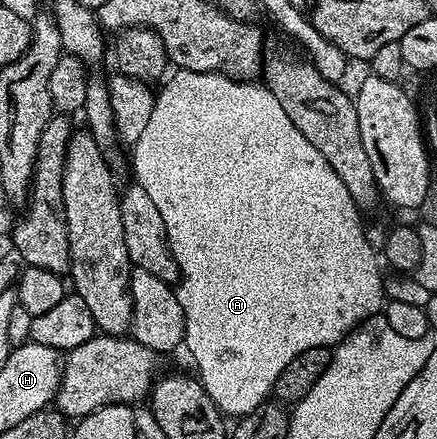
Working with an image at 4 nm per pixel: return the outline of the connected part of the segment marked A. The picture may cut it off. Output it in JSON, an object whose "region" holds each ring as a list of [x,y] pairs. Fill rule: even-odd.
{"region":[[[178,70],[173,74],[174,77],[171,75],[161,85],[162,92],[160,88],[155,95],[148,126],[144,126],[144,134],[140,134],[140,138],[132,145],[133,179],[144,186],[144,190],[148,190],[148,198],[152,198],[156,210],[160,210],[160,218],[166,227],[166,242],[178,264],[176,291],[180,310],[184,310],[184,348],[185,351],[190,351],[190,356],[198,367],[197,379],[201,380],[203,390],[223,414],[241,418],[267,403],[268,397],[273,393],[276,378],[280,378],[284,366],[288,366],[292,358],[304,354],[304,350],[337,345],[338,341],[354,331],[362,321],[383,311],[384,272],[378,269],[379,253],[375,245],[374,248],[370,245],[370,240],[362,229],[363,213],[352,194],[348,194],[348,186],[344,186],[336,170],[332,170],[332,166],[324,162],[324,154],[320,154],[320,150],[316,150],[316,146],[312,146],[312,142],[308,142],[308,138],[304,138],[304,134],[296,130],[296,126],[292,126],[292,118],[284,114],[280,102],[276,102],[276,94],[268,91],[265,83],[233,80],[215,72]]]}

